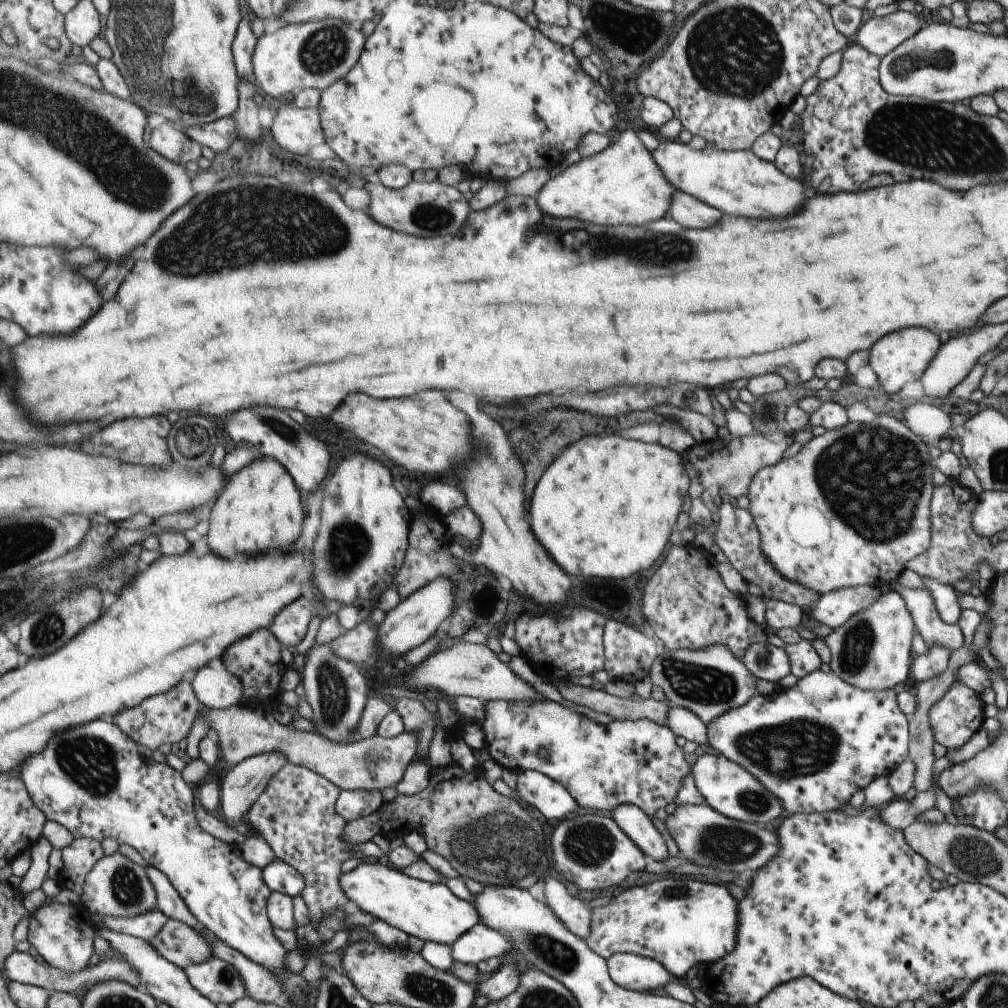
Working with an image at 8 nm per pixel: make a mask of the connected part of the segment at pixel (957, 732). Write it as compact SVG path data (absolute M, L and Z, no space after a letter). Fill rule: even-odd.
M954 681L954 684L948 688L948 692L928 710L929 723L935 742L945 746L948 752L962 748L974 733L982 728L982 722L985 719L983 705L981 695L968 686L964 686L962 682Z

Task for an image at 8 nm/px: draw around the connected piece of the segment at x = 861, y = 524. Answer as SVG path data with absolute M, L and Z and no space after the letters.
M878 414L869 423L848 422L843 427L826 431L824 434L812 437L796 454L789 458L780 459L776 464L762 468L748 489L748 506L758 532L760 532L760 546L766 556L766 560L786 578L792 582L802 584L804 588L812 592L829 593L843 588L861 587L864 584L880 584L890 586L905 569L906 562L924 554L930 548L932 524L932 512L930 503L933 497L934 466L929 454L929 445L922 442L921 436L914 434L903 421L896 420L892 416Z

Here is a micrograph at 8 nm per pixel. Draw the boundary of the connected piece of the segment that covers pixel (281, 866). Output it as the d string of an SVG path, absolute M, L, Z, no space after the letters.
M274 858L264 869L262 877L268 889L294 897L301 894L305 882L292 866Z

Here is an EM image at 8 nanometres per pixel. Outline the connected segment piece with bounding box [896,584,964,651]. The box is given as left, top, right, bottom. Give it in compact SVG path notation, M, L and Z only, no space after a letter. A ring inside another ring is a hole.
M896 586L898 594L906 602L911 617L922 640L928 646L942 646L946 650L954 651L964 645L964 635L957 624L948 624L940 618L931 592L926 588L906 588Z

